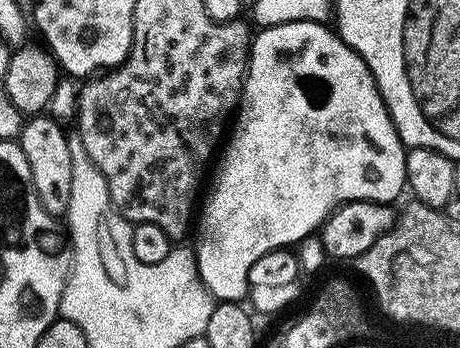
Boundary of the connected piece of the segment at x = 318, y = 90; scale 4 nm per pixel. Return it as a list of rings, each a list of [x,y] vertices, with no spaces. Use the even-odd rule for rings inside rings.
[[[290,23],[280,27],[269,27],[255,36],[252,53],[248,60],[248,77],[244,81],[244,94],[235,120],[236,132],[227,140],[228,160],[220,167],[220,180],[212,187],[208,195],[208,204],[203,204],[198,215],[198,231],[200,240],[194,244],[196,264],[200,270],[200,280],[212,298],[220,303],[243,304],[249,298],[248,278],[256,261],[261,261],[272,251],[295,248],[302,240],[316,235],[323,228],[333,211],[346,203],[387,203],[395,204],[400,194],[405,194],[408,178],[406,177],[406,161],[408,151],[400,140],[394,121],[390,117],[388,107],[384,104],[382,93],[376,84],[376,78],[370,73],[366,61],[354,49],[350,49],[340,40],[339,34],[331,26],[323,23]]]

